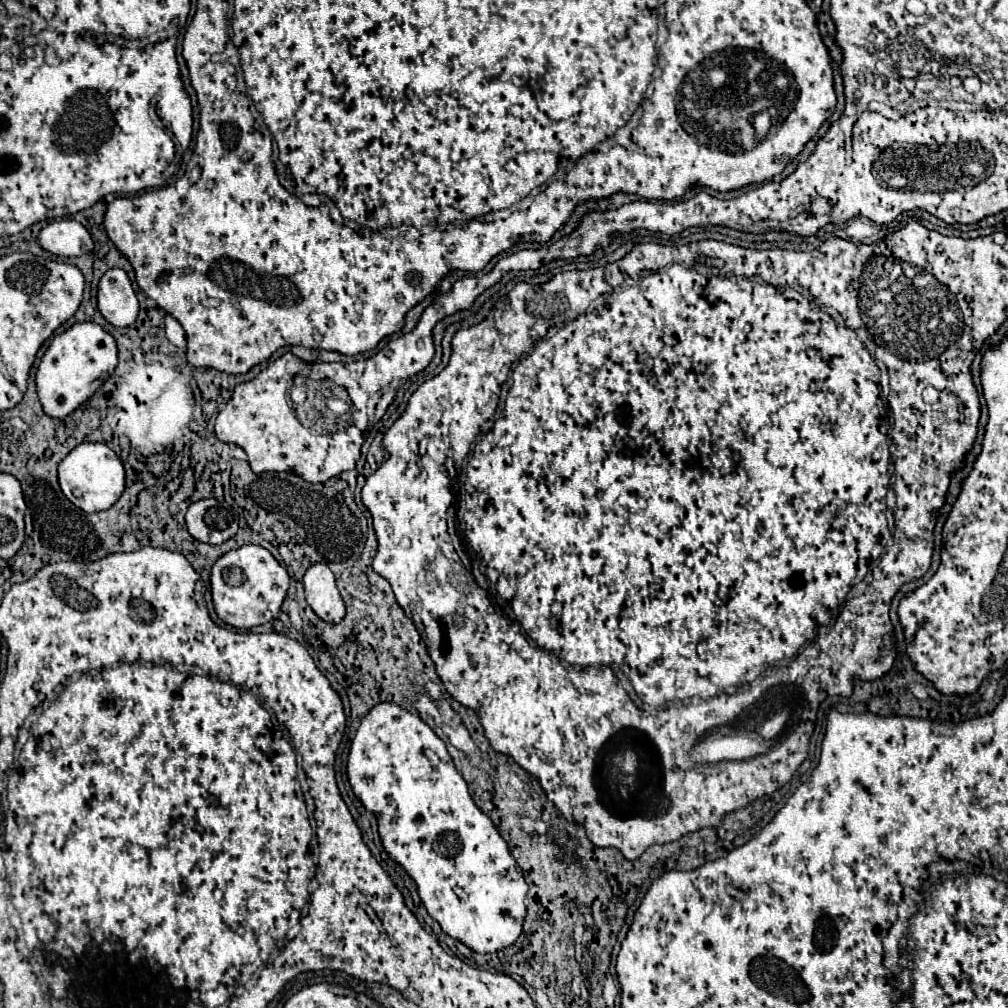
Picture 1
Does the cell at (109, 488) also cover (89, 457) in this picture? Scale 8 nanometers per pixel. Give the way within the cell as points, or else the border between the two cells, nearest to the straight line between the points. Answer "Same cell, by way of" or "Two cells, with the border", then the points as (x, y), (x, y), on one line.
Same cell, by way of (97, 473)

